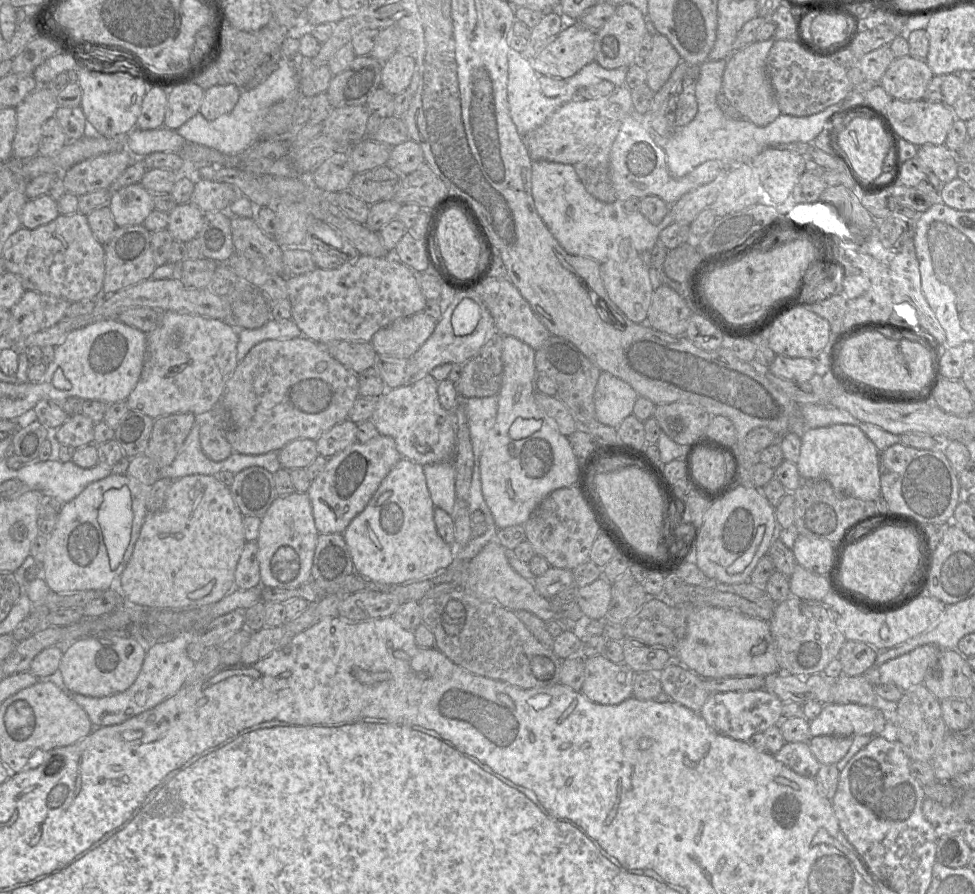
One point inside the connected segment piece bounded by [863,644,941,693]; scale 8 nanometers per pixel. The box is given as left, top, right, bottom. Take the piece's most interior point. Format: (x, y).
(908, 670)

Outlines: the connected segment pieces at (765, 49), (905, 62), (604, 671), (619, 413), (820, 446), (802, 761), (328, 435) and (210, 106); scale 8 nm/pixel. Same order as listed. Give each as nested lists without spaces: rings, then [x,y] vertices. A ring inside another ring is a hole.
[[[773,38],[755,41],[732,52],[726,60],[722,77],[722,94],[742,117],[758,127],[768,126],[781,114],[766,71],[766,58],[773,44]]]
[[[910,56],[894,59],[879,84],[893,98],[921,100],[934,74],[925,60]]]
[[[602,654],[585,659],[581,693],[592,702],[617,705],[633,697],[634,672],[625,663],[614,663]]]
[[[602,372],[595,389],[596,419],[611,427],[617,427],[633,413],[637,392],[618,377]]]
[[[836,424],[804,430],[801,434],[800,456],[796,466],[802,478],[825,480],[844,495],[877,501],[881,496],[880,454],[881,452],[859,427]]]
[[[808,741],[786,742],[773,756],[778,762],[803,777],[814,778],[821,767]]]
[[[349,419],[324,432],[316,441],[320,456],[332,457],[357,442],[357,424]]]
[[[216,85],[205,91],[200,114],[207,120],[214,120],[229,113],[237,104],[243,89],[234,85]]]

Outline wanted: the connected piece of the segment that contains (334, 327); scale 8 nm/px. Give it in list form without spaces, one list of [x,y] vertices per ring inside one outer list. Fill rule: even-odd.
[[[361,255],[335,269],[316,268],[306,274],[288,277],[288,300],[291,303],[291,319],[303,336],[319,344],[330,342],[370,342],[380,329],[393,322],[422,312],[427,304],[414,272],[393,256],[374,257]]]

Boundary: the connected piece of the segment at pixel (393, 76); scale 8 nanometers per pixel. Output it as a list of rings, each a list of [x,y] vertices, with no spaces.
[[[399,51],[388,58],[382,69],[382,87],[392,95],[403,92],[410,84],[416,70],[416,61]]]

